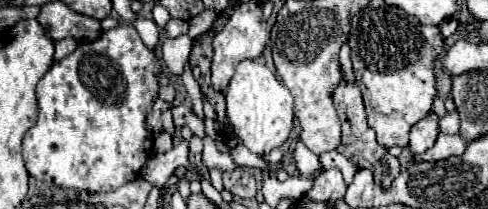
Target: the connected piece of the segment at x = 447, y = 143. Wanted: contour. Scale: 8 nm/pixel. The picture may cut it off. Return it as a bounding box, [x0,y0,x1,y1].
[412,135,466,161]

